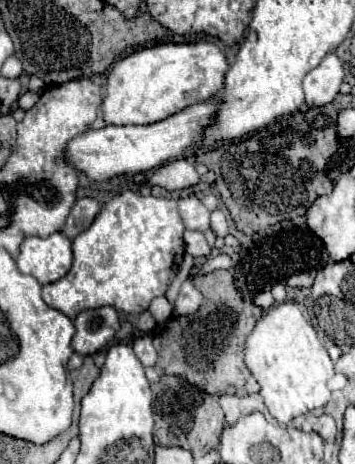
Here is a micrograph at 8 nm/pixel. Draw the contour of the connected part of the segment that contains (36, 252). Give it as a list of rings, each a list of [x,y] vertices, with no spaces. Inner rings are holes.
[[[54,232],[48,238],[28,236],[20,246],[16,264],[22,274],[34,276],[40,284],[56,282],[72,266],[72,242],[62,232]]]

